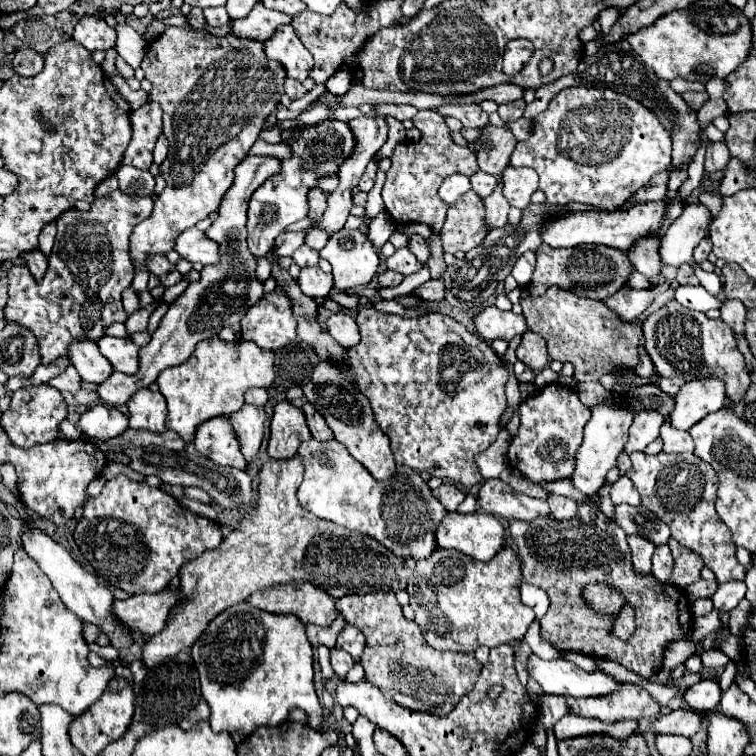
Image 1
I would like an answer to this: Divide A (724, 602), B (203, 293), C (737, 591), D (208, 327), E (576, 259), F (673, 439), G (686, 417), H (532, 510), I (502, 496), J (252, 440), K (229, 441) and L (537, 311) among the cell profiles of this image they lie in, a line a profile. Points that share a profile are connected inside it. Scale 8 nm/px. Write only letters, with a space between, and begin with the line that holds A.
A C
B D
E
F
G
H I
J
K
L

